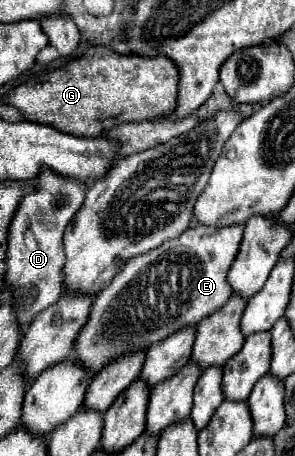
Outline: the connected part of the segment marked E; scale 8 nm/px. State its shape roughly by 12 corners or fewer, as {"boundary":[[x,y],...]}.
{"boundary":[[196,226],[98,292],[74,358],[96,374],[232,294],[244,226]]}

